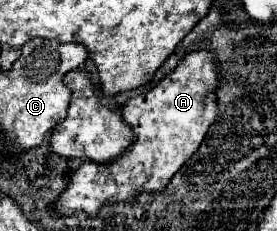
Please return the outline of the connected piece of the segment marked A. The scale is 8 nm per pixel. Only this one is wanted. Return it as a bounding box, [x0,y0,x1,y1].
[53,51,217,215]

